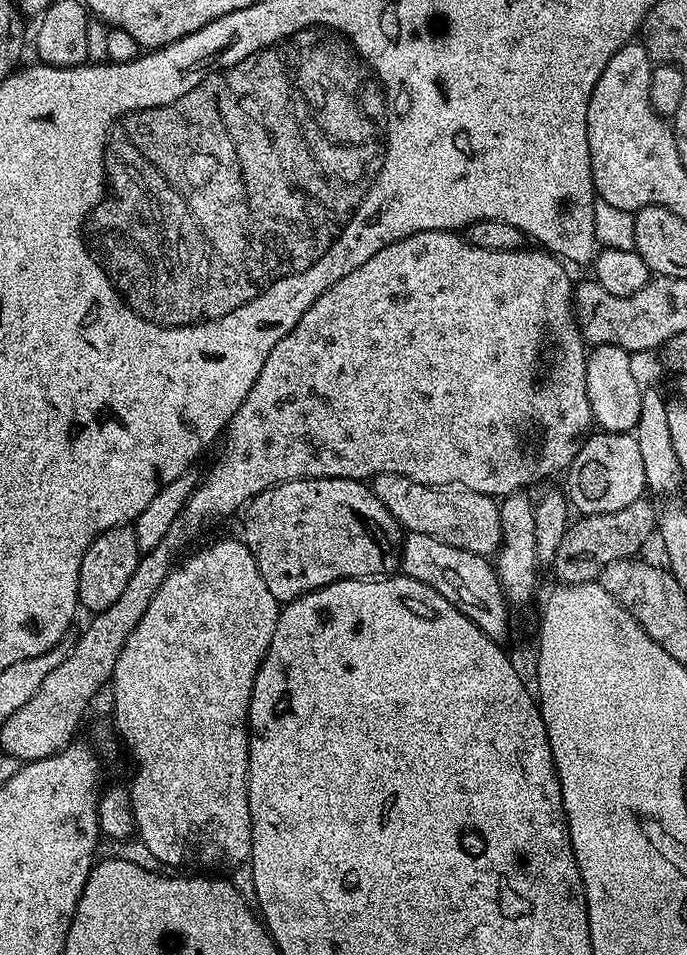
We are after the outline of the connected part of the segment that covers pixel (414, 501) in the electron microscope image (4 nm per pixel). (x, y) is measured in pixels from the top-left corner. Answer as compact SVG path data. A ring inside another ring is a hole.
M378 474L371 477L370 487L405 533L426 534L446 542L446 546L486 557L491 557L500 546L500 506L491 496L455 486L430 488L402 474Z

